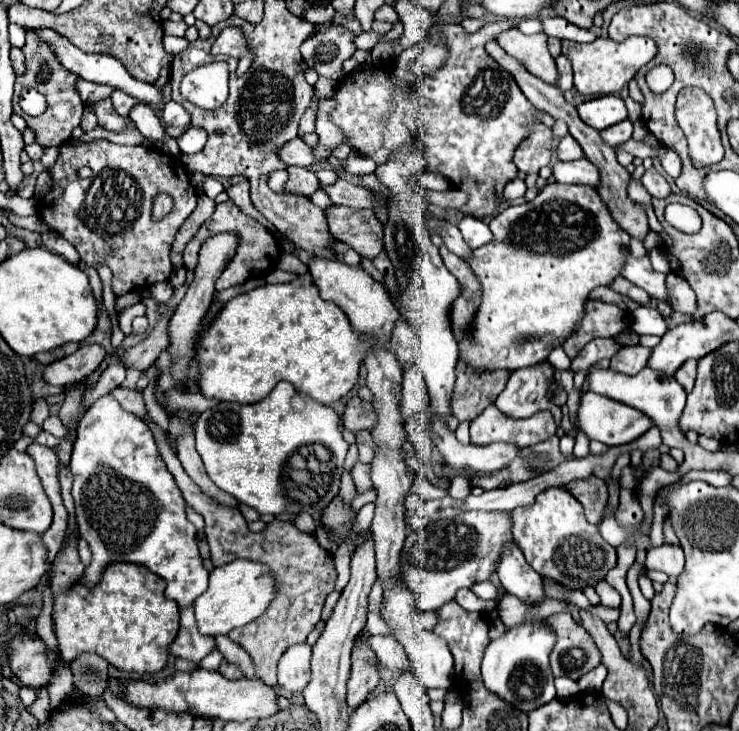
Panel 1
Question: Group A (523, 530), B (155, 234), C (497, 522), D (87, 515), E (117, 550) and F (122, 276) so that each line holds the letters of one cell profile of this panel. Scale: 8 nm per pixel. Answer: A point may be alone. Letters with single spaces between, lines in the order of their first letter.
A
B F
C
D E

